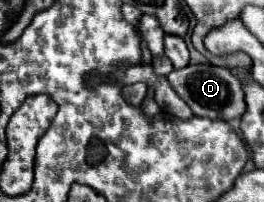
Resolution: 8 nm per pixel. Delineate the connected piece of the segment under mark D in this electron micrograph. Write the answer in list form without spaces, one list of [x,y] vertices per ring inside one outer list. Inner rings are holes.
[[[189,64],[187,68],[181,70],[173,70],[167,76],[171,88],[189,104],[189,108],[193,110],[195,116],[201,118],[223,118],[223,120],[233,120],[245,114],[245,96],[243,96],[243,88],[237,82],[237,78],[233,74],[229,74],[227,68],[219,68],[219,66],[209,66],[209,64]]]

